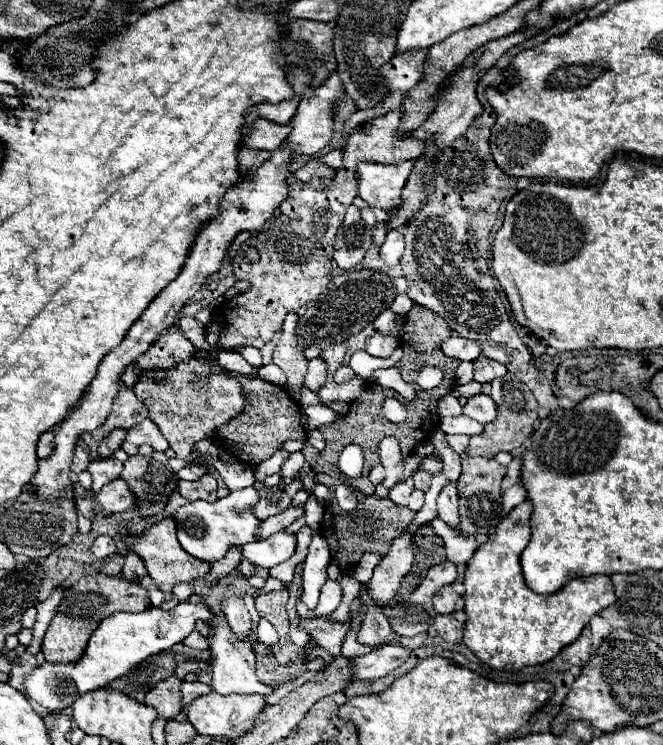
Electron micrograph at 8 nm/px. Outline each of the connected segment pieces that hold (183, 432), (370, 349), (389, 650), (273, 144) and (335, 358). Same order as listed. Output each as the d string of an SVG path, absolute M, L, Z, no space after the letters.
M190 358L176 366L176 370L148 370L134 386L134 394L148 408L148 418L156 422L170 448L178 458L188 458L194 442L210 440L216 428L240 414L244 408L244 394L240 382L230 378L220 366L212 366L202 358Z
M374 334L372 338L368 338L368 344L366 344L366 352L370 356L378 356L378 358L388 358L394 348L398 346L398 340L392 338L392 336L382 336L382 334Z
M388 644L366 656L358 656L354 660L354 678L352 680L372 680L372 678L388 676L392 670L396 670L400 664L404 664L410 654L412 654L412 650L402 644Z
M258 118L252 134L248 138L244 138L244 146L246 148L258 148L258 150L278 150L284 144L284 138L288 138L288 134L292 132L290 124L276 124L270 122L266 118Z
M340 342L340 344L332 344L332 346L322 352L322 358L328 362L330 374L334 374L340 368L340 364L342 364L346 355L346 350L348 350L348 344Z

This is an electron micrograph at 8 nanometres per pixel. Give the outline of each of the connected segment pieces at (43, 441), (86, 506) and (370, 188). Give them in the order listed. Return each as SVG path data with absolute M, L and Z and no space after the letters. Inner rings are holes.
M48 430L44 436L40 436L38 442L38 458L48 458L54 450L54 432Z
M112 480L106 484L100 492L92 492L82 488L80 482L74 482L74 500L78 514L86 516L92 522L98 522L110 514L126 512L134 506L134 498L130 488L124 484L124 480Z
M404 160L400 164L362 162L358 166L358 196L370 206L382 210L402 206L402 188L412 168L412 160Z

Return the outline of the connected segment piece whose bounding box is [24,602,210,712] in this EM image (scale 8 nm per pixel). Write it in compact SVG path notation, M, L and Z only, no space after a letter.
M182 602L168 612L154 606L136 614L116 612L100 622L96 632L90 636L88 646L78 662L68 662L68 664L44 662L36 666L30 674L26 674L24 676L26 696L30 696L34 702L48 708L50 712L60 712L68 708L78 696L108 686L112 680L128 674L128 670L138 666L148 656L164 652L170 646L182 642L194 630L198 620L208 620L208 618L210 610L202 602L200 604Z

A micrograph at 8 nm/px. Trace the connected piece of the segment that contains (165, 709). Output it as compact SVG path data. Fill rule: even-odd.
M170 676L162 682L158 682L148 694L144 704L152 706L160 718L164 720L174 720L182 712L182 702L180 702L180 684L182 680L176 676Z

